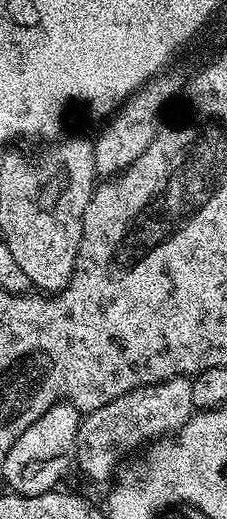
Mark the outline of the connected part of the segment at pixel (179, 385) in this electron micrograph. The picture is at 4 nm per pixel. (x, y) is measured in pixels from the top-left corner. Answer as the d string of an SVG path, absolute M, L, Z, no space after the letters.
M174 375L172 379L133 389L109 401L109 405L101 405L101 409L82 416L75 442L74 466L79 466L93 482L103 483L120 470L124 460L131 457L126 455L133 454L135 447L143 449L157 439L174 436L195 410L193 385L186 375Z

